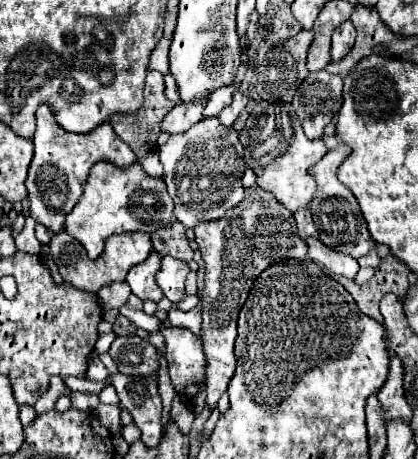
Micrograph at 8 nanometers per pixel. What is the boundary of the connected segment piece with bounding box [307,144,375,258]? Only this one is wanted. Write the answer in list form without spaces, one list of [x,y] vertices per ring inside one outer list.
[[[339,144],[337,148],[333,150],[327,150],[325,158],[321,158],[321,162],[317,162],[317,166],[313,166],[309,170],[309,174],[315,178],[315,184],[317,184],[317,192],[313,196],[313,202],[309,202],[309,212],[313,216],[313,222],[317,226],[317,232],[319,232],[319,240],[337,250],[337,252],[343,252],[343,254],[349,254],[353,258],[361,258],[365,256],[367,252],[371,252],[375,248],[375,242],[371,240],[371,234],[365,226],[365,218],[359,210],[359,204],[355,200],[355,196],[351,194],[351,190],[347,186],[343,186],[339,180],[337,180],[337,168],[339,164],[351,154],[351,148],[345,146],[345,144]]]

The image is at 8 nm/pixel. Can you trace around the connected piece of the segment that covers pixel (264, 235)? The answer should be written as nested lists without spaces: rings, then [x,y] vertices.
[[[245,188],[245,197],[219,220],[199,222],[195,226],[195,242],[199,244],[205,264],[205,284],[201,292],[201,340],[207,354],[205,394],[207,406],[217,408],[219,396],[227,390],[235,374],[233,344],[237,338],[237,318],[249,296],[255,278],[269,266],[295,258],[307,260],[307,244],[299,238],[295,218],[285,210],[273,194],[257,188]]]

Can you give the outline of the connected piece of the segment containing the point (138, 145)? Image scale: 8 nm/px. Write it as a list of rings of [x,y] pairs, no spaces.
[[[149,70],[145,78],[145,104],[134,114],[114,114],[109,118],[115,134],[131,146],[137,158],[155,150],[155,140],[161,134],[159,124],[171,110],[171,102],[165,98],[163,76]]]

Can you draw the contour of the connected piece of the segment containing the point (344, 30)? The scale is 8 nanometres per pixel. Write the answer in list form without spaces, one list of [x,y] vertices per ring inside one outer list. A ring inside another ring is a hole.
[[[347,20],[347,22],[343,22],[341,26],[337,26],[337,30],[333,32],[331,60],[333,60],[333,62],[343,60],[343,58],[349,54],[349,50],[353,48],[353,42],[355,42],[355,28],[353,28],[353,24]]]

